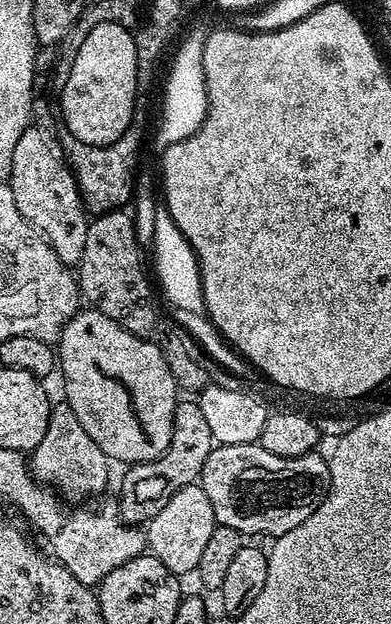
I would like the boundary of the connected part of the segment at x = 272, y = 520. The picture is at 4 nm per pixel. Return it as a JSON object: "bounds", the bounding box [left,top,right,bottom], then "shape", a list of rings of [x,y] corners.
{"bounds":[198,443,330,539],"shape":[[[259,443],[255,445],[216,445],[210,451],[210,455],[202,467],[198,484],[202,487],[202,491],[206,491],[206,499],[210,499],[210,507],[214,507],[217,525],[234,527],[234,531],[238,531],[241,535],[265,533],[268,539],[275,539],[286,531],[294,531],[294,527],[298,527],[298,523],[306,523],[306,519],[310,519],[310,515],[314,515],[316,508],[324,501],[324,496],[328,493],[328,484],[330,483],[330,467],[328,466],[328,457],[324,455],[319,457],[318,454],[319,452],[313,451],[303,453],[297,457],[283,457],[282,455],[274,455],[274,451],[266,451]]]}

